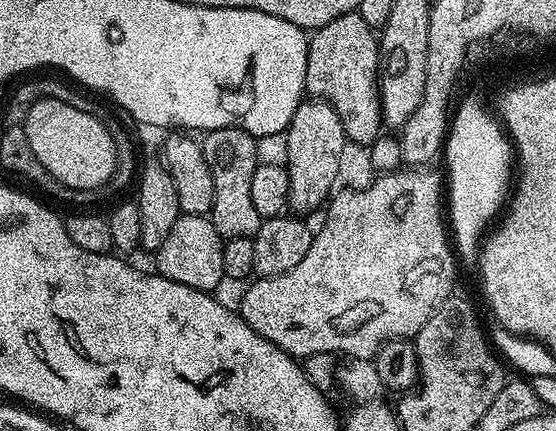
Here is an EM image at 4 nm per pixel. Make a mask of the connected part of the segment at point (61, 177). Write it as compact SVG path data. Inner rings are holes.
M38 99L28 109L24 126L28 145L36 153L36 161L55 181L74 191L94 191L102 187L119 170L116 144L105 122L92 112L84 112L60 99Z

